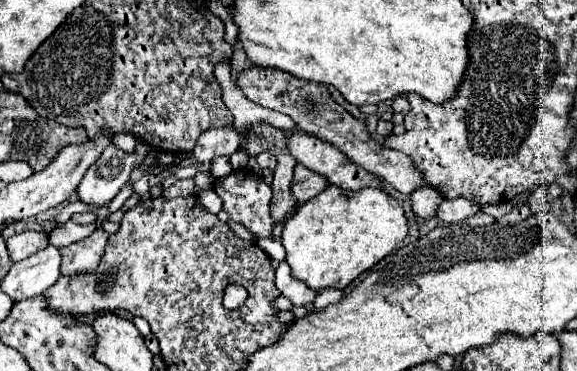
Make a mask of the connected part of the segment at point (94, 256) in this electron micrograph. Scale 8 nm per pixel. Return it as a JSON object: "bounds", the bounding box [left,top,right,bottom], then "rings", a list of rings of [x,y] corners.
{"bounds":[60,229,108,275],"rings":[[[96,229],[90,237],[72,243],[68,247],[60,247],[62,275],[74,275],[74,273],[96,269],[104,253],[106,241],[108,241],[108,233],[104,229]]]}

